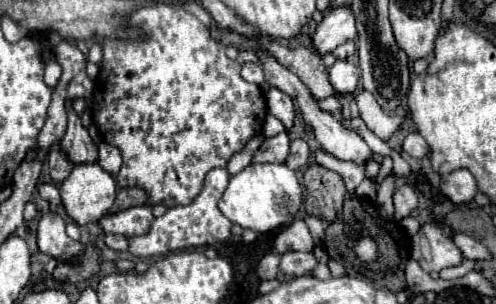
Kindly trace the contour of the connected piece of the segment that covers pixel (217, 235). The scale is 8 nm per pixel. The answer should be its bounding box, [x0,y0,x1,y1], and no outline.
[129,168,233,258]

